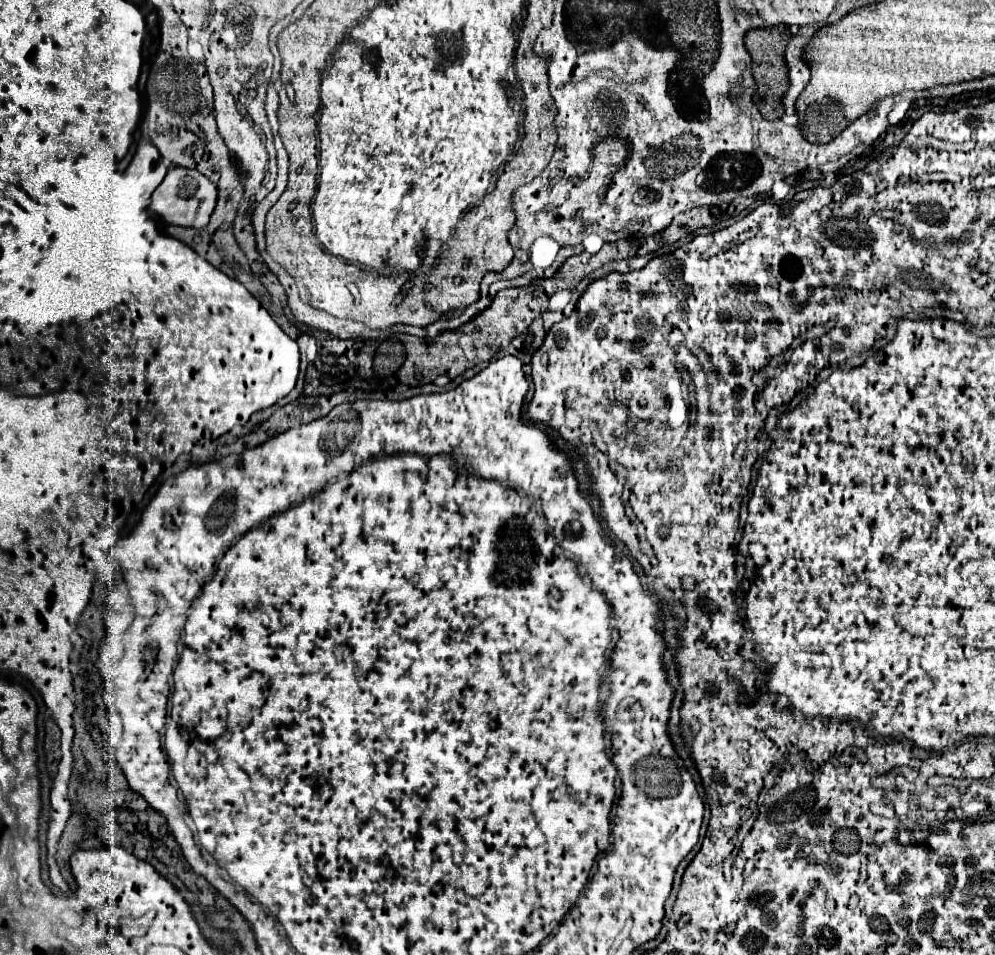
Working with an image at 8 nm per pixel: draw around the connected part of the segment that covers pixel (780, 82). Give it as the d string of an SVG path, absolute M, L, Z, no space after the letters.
M774 25L774 27L768 27L768 29L752 29L752 31L746 33L746 39L744 39L746 49L752 55L752 73L754 73L756 85L758 85L754 101L758 105L760 113L768 121L780 119L784 115L782 97L790 87L788 65L786 65L786 59L784 59L784 51L786 51L786 45L790 43L790 39L792 39L792 33L788 31L786 25Z

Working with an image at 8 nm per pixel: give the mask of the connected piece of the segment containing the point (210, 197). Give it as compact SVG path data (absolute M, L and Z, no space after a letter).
M170 167L164 181L152 193L150 209L154 213L158 213L170 225L200 229L204 225L208 225L210 213L216 205L216 197L218 197L216 185L208 177L204 177L200 171L188 169L188 167Z

